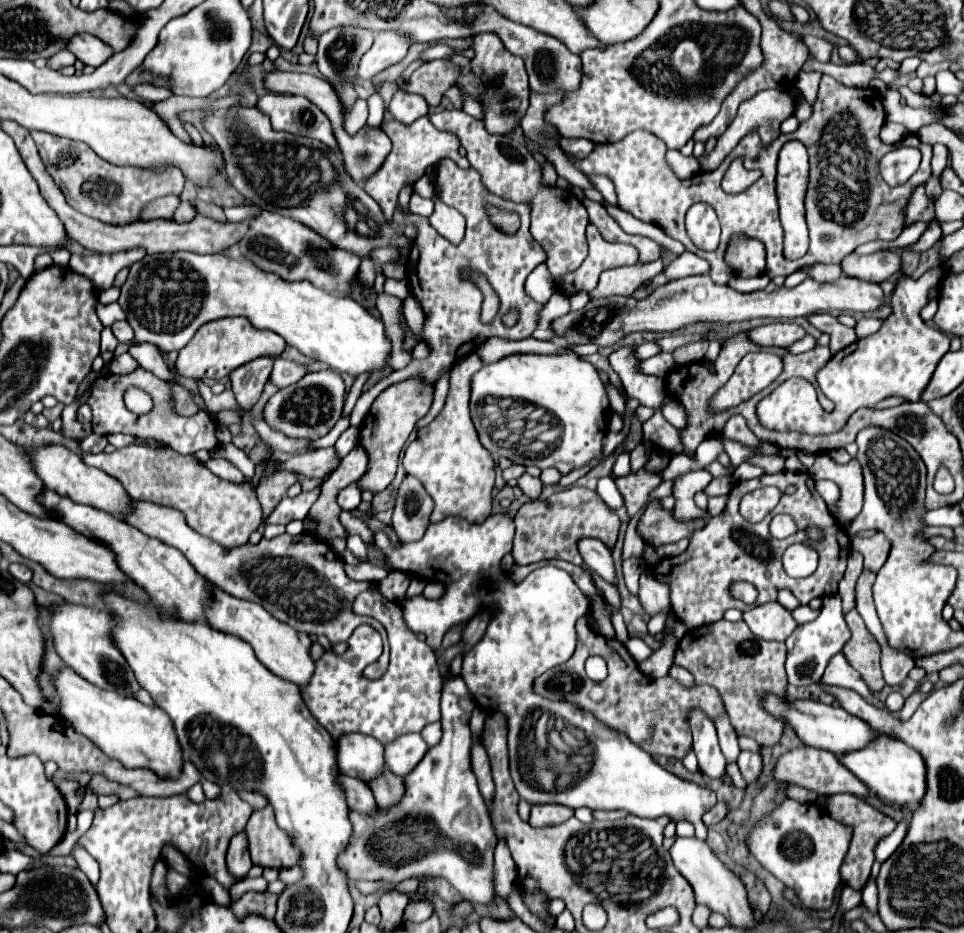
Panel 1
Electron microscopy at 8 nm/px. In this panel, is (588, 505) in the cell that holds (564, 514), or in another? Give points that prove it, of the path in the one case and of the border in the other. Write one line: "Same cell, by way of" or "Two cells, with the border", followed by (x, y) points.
Same cell, by way of (580, 517)

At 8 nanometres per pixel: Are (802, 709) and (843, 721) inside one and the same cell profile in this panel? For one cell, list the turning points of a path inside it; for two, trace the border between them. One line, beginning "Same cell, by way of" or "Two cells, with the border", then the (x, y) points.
Same cell, by way of (829, 717), (841, 723)

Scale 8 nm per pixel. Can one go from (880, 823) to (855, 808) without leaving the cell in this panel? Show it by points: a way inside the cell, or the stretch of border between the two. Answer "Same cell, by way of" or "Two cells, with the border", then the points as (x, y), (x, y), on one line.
Same cell, by way of (866, 816)

